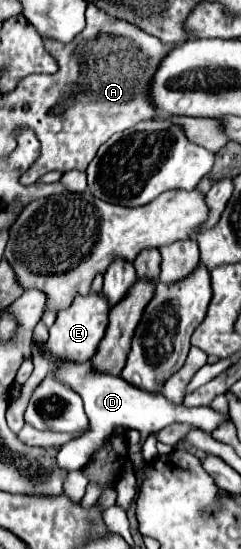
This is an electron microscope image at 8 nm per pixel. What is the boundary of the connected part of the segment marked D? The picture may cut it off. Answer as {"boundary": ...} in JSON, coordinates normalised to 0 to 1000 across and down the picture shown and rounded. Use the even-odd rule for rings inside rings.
{"boundary":[[[228,661],[228,687],[261,698],[278,698],[303,712],[320,712],[344,723],[353,734],[353,752],[369,760],[369,774],[378,785],[353,789],[344,796],[261,811],[237,825],[237,843],[253,843],[253,851],[270,851],[270,858],[311,858],[353,851],[353,843],[378,836],[378,829],[469,792],[477,778],[535,778],[535,781],[568,781],[585,789],[577,809],[535,809],[527,831],[544,831],[568,821],[585,821],[602,796],[635,785],[660,785],[710,770],[793,770],[809,778],[826,778],[851,789],[876,789],[884,781],[900,781],[925,767],[934,756],[884,749],[876,741],[759,741],[759,738],[718,738],[710,730],[693,730],[676,719],[660,716],[602,716],[568,705],[552,705],[544,698],[527,698],[502,687],[469,687],[444,679],[411,679],[386,676],[378,661]]]}

